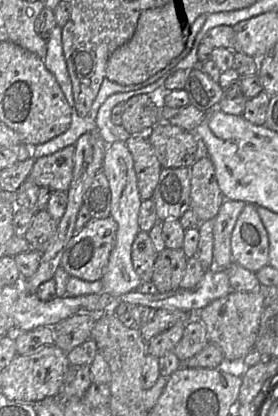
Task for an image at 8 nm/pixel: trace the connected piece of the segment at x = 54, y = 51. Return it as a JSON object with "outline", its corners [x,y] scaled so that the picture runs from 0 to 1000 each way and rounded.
{"outline":[[[198,63],[169,96],[169,127],[158,144],[165,163],[191,178],[245,250],[263,260],[259,202],[241,168],[223,113],[223,65]]]}

